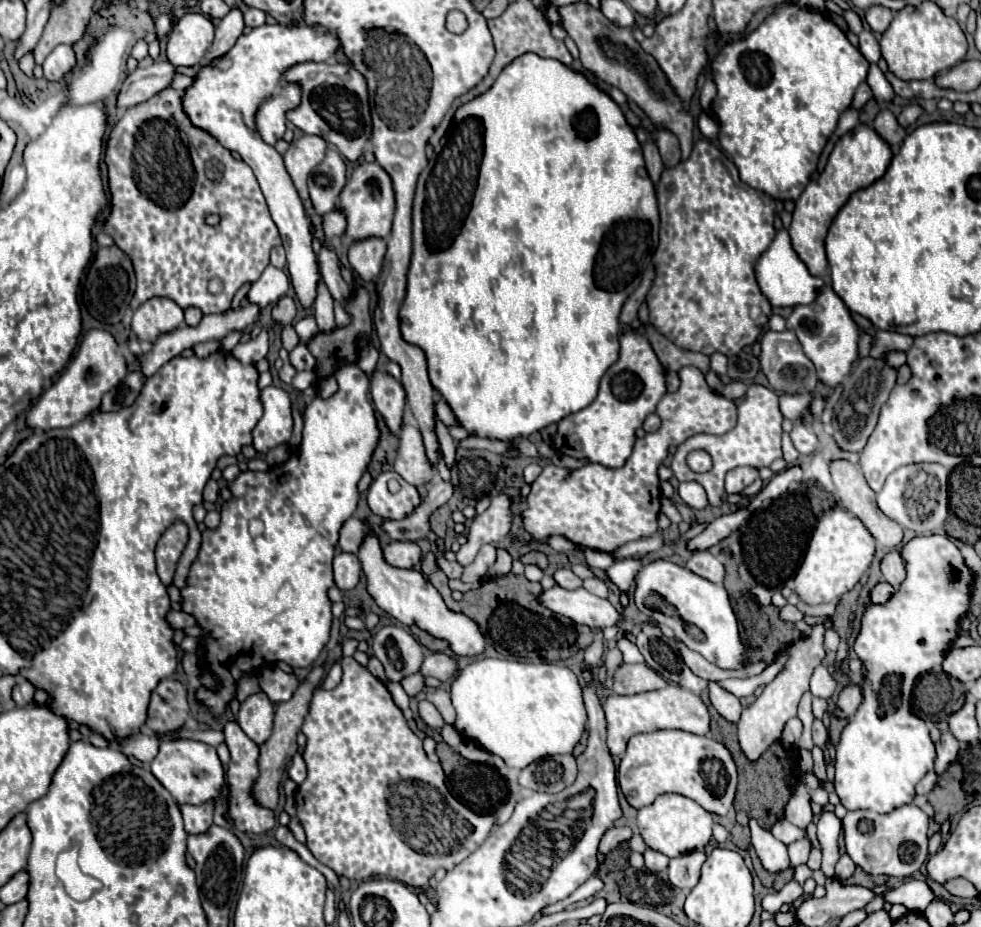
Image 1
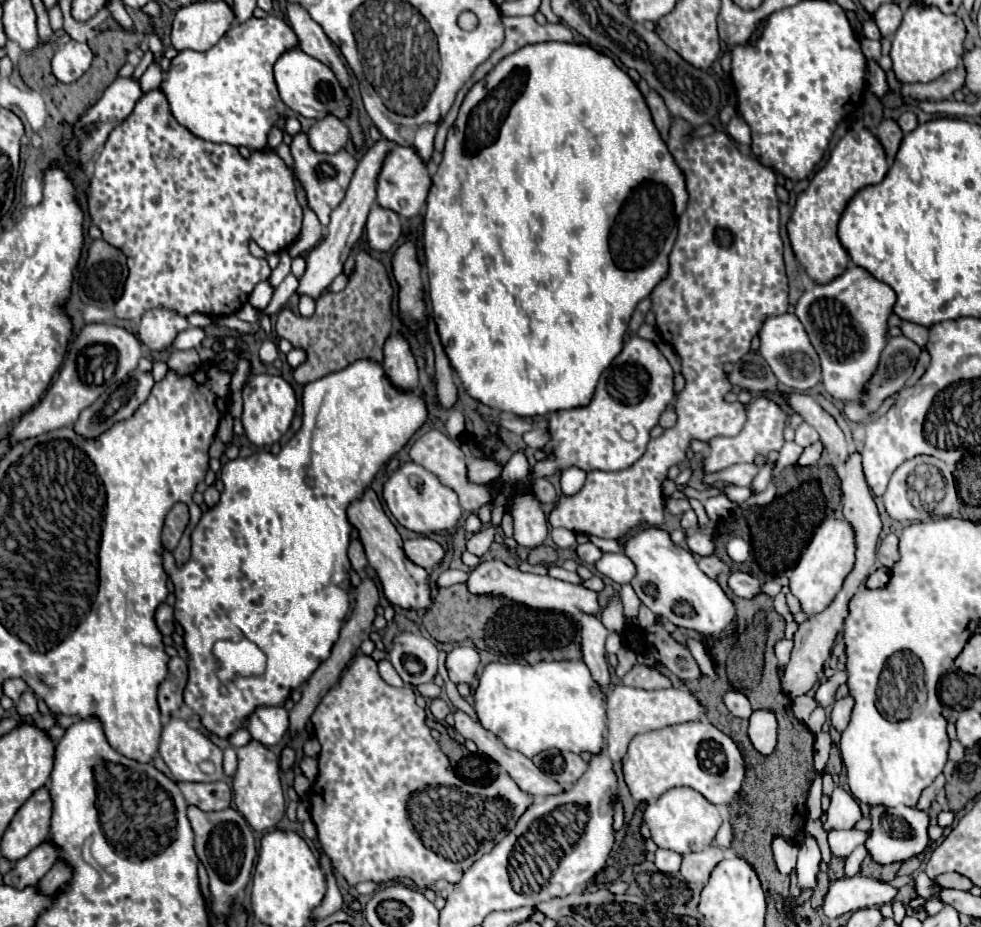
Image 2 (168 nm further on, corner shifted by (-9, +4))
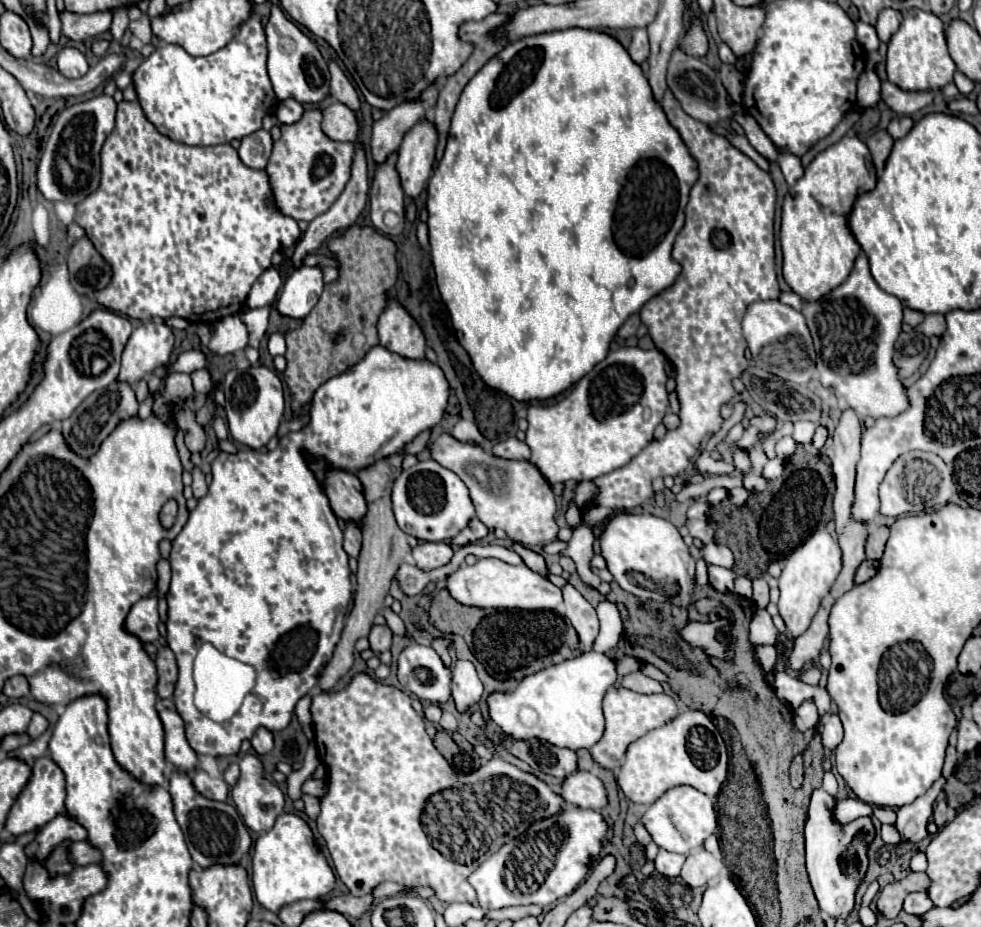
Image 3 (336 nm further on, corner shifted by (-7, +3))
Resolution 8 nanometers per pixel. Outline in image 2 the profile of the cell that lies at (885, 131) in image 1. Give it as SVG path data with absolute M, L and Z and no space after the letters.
M886 119L878 125L878 131L876 131L876 137L878 141L882 143L884 151L886 151L886 159L888 159L888 165L894 163L894 157L896 157L896 151L900 147L900 141L902 141L902 131L900 127L892 121L892 119Z

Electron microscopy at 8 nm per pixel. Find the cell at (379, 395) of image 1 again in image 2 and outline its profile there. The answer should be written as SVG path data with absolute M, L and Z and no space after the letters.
M392 333L384 345L384 371L404 391L418 387L418 367L410 343L402 333Z

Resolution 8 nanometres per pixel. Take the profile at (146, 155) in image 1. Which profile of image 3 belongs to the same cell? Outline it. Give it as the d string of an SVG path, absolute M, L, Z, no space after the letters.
M122 100L118 104L118 114L116 114L116 128L112 130L112 134L106 138L102 152L100 152L100 160L102 160L102 176L100 176L100 186L86 196L86 200L82 200L78 204L78 216L76 222L86 230L88 238L92 240L92 244L96 246L96 250L104 256L104 260L112 266L114 270L114 278L110 282L110 286L102 292L96 292L96 300L126 318L136 318L136 320L150 320L150 318L162 318L168 320L172 316L180 316L186 318L188 322L202 322L202 324L216 324L218 320L238 314L246 302L246 296L254 284L254 280L258 280L258 276L270 268L270 260L272 254L278 250L288 250L294 244L298 244L298 240L302 238L302 232L298 228L298 222L282 212L278 212L278 208L274 208L274 196L270 196L270 180L266 180L266 170L258 172L252 168L246 168L246 164L242 164L238 152L230 146L230 144L220 144L220 146L188 146L182 142L174 142L168 136L162 136L154 124L150 124L150 120L146 120L146 114L142 112L142 106L138 104L138 100L134 102L126 102Z

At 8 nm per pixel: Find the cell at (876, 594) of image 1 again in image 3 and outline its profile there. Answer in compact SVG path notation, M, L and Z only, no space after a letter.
M864 560L864 562L858 566L854 580L856 580L856 584L864 584L866 580L874 578L876 572L878 572L878 562L876 562L876 560Z

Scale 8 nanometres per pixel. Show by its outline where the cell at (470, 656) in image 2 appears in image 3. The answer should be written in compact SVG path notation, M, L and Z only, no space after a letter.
M456 660L452 668L452 698L458 712L466 712L474 702L478 702L482 692L484 688L474 664L470 664L470 660Z

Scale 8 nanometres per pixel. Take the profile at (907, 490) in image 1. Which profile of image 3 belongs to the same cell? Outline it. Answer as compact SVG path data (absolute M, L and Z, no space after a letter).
M914 450L902 454L886 472L884 482L880 484L880 514L890 518L898 518L902 514L920 514L924 510L948 504L954 494L956 486L946 464L936 454Z

